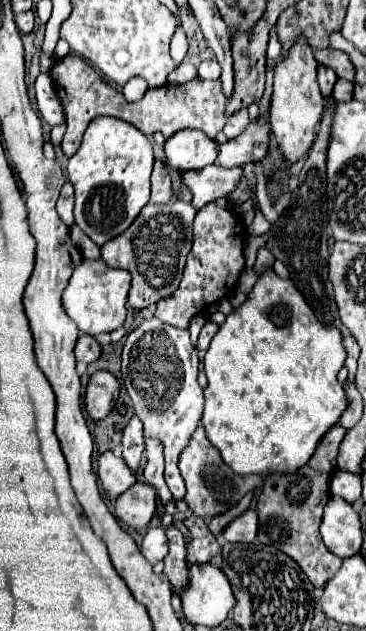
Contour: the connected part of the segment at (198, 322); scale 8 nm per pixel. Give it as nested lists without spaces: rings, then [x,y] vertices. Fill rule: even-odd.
[[[194,315],[194,319],[190,321],[190,327],[188,327],[188,331],[190,331],[190,339],[192,339],[192,343],[196,345],[196,341],[198,341],[198,333],[200,333],[200,329],[204,327],[204,323],[206,323],[206,317],[204,315]]]

